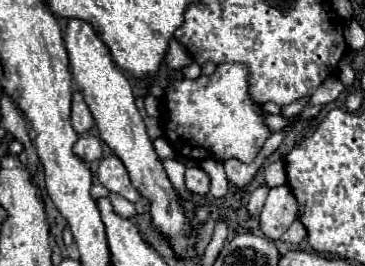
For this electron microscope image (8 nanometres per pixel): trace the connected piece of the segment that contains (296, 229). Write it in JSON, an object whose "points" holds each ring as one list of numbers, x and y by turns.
{"points":[[294,220,292,222,292,226,286,230,286,234,282,236,282,240,284,242,292,242,292,244,300,244,300,242,304,242,306,240,306,228,304,228,304,224,300,222,300,220]]}

